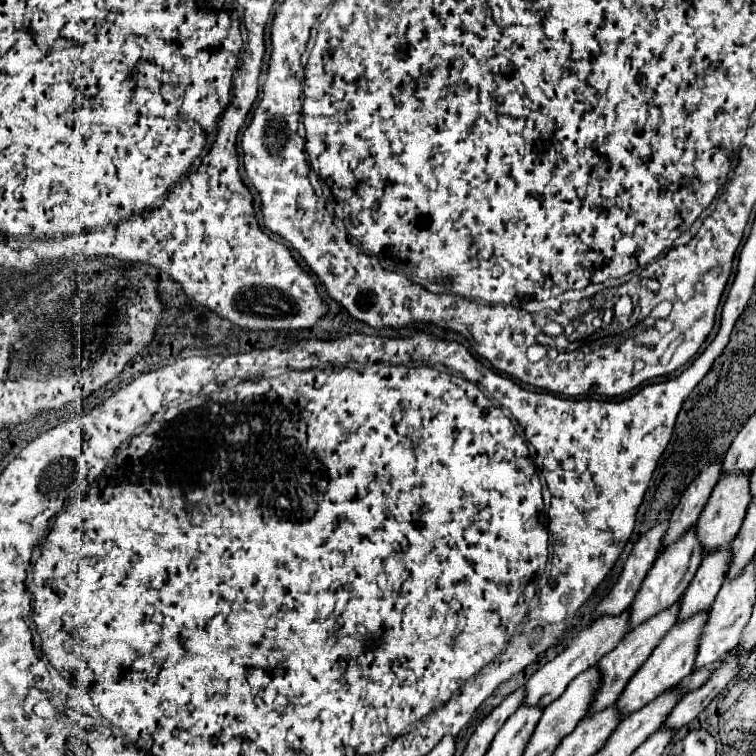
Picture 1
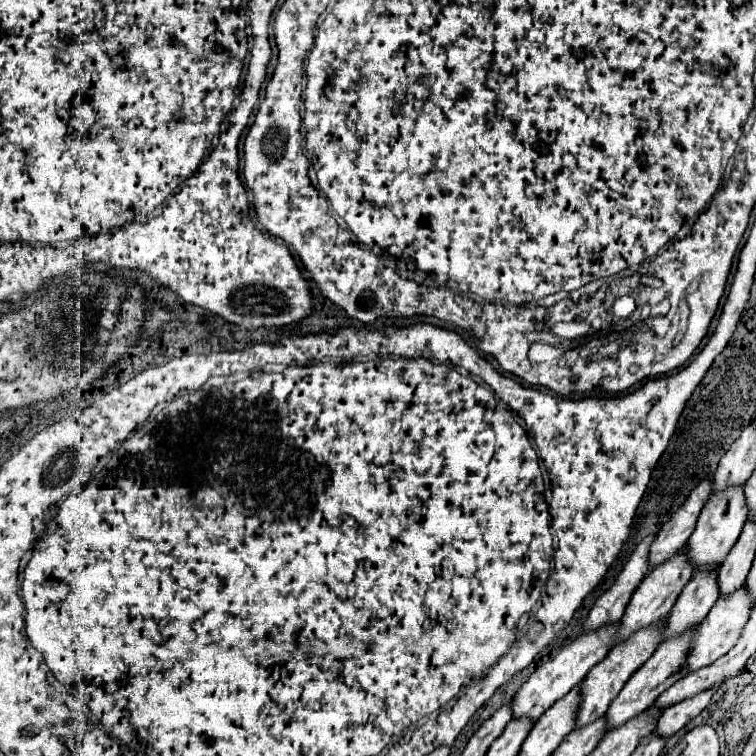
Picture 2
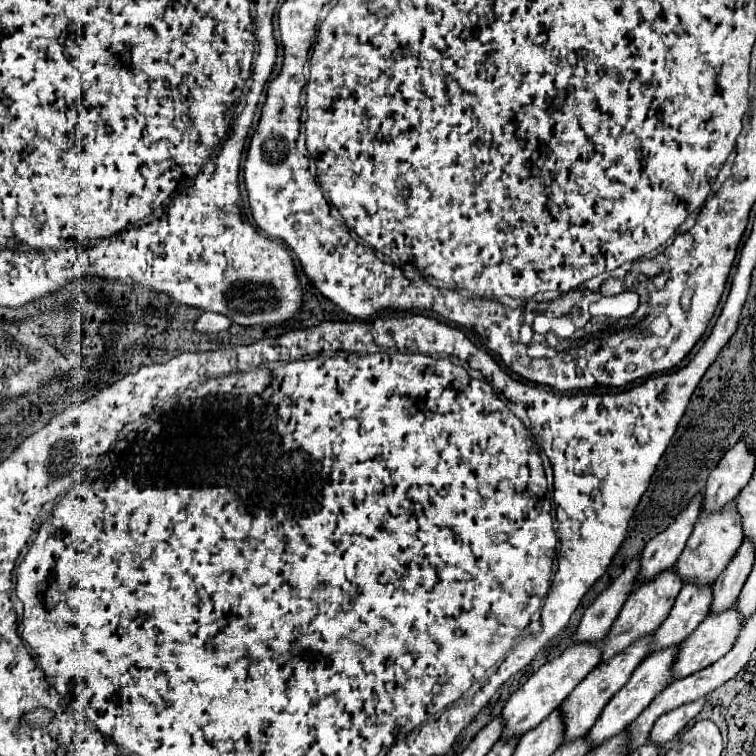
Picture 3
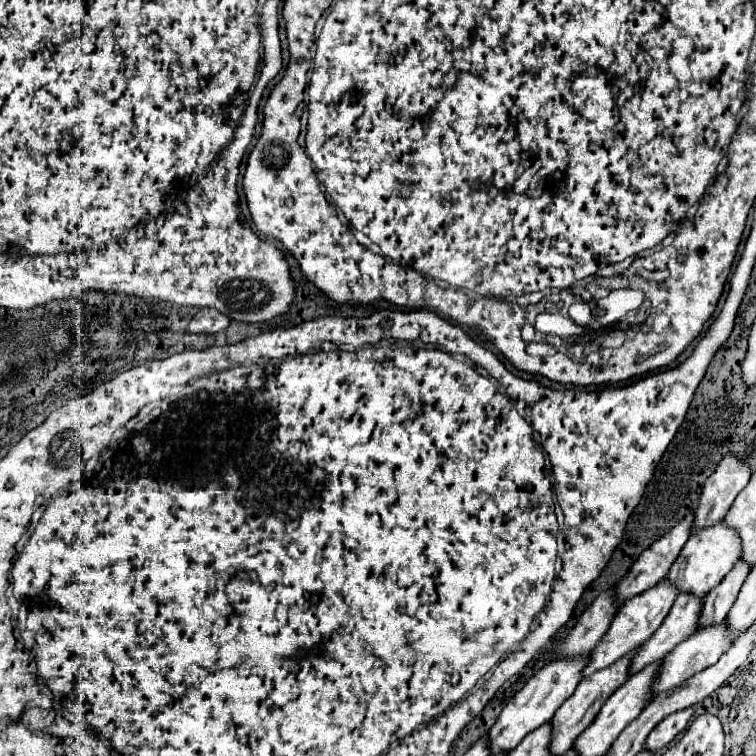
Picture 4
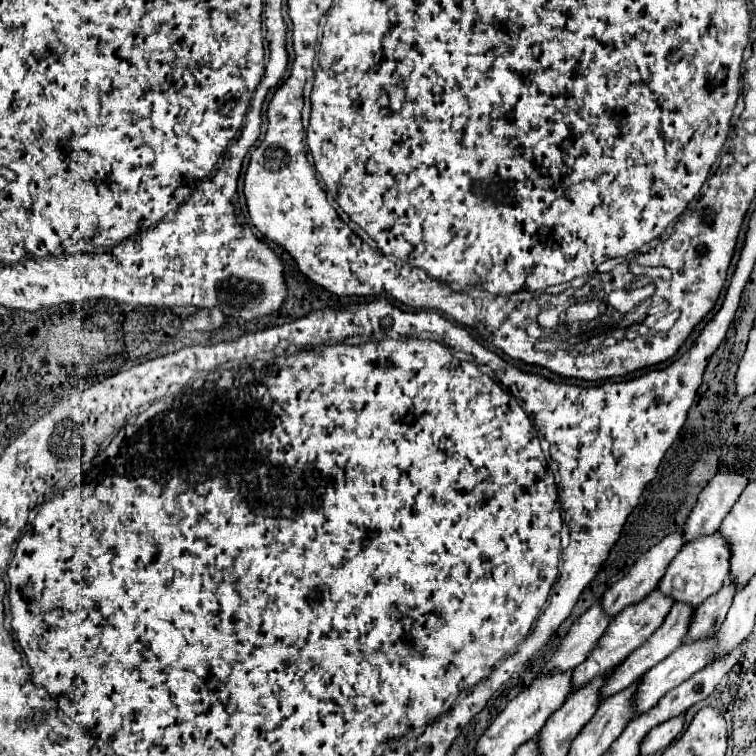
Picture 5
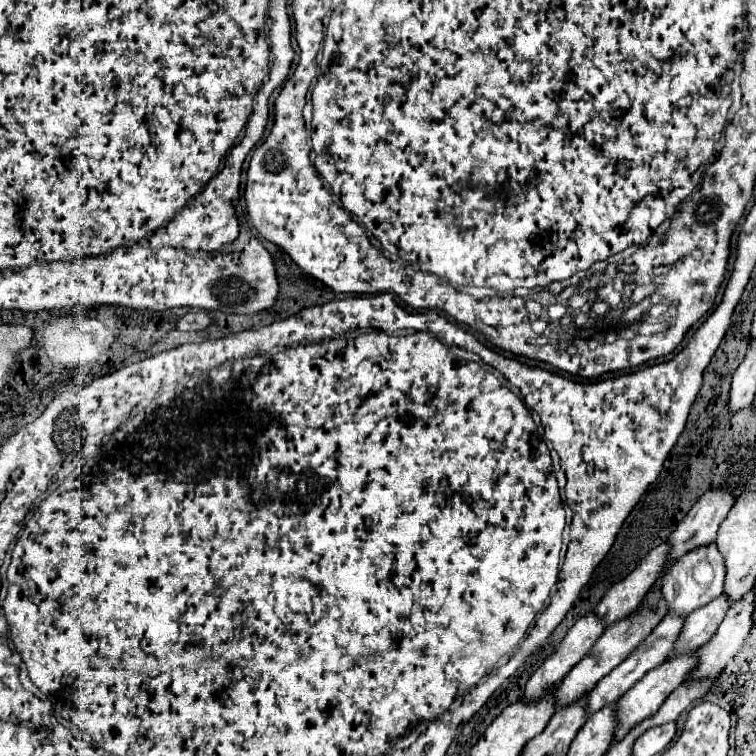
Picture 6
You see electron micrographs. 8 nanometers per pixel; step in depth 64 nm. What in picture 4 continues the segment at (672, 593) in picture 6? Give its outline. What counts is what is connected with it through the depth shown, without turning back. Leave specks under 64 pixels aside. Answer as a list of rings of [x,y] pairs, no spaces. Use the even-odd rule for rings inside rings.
[[[716,524],[712,528],[702,528],[702,530],[694,530],[688,538],[688,542],[684,544],[680,556],[674,560],[670,572],[668,572],[668,582],[684,594],[696,596],[696,598],[704,598],[706,592],[710,592],[714,586],[718,586],[726,572],[730,572],[730,568],[734,568],[734,564],[740,558],[740,540],[738,534],[730,528],[726,528],[726,524]]]

